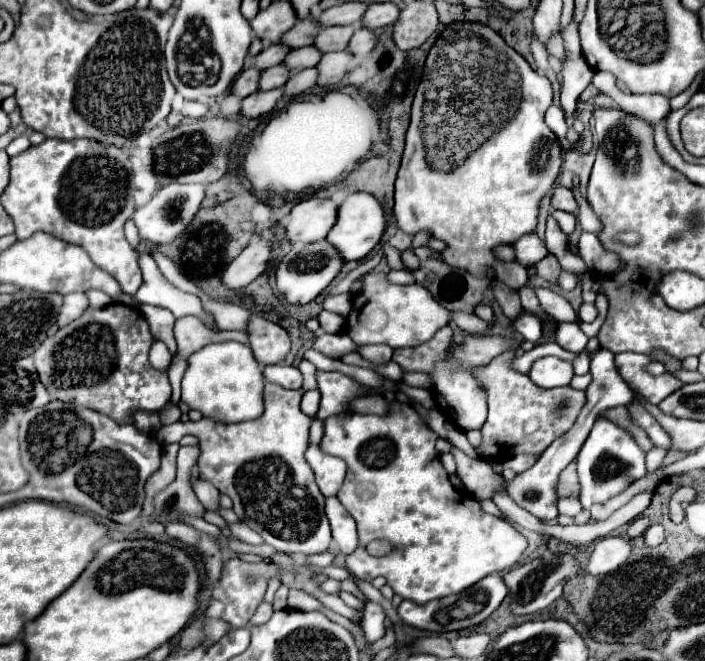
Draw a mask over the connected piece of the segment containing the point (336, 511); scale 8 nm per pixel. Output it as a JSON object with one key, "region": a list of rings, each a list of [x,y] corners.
{"region":[[[329,496],[327,498],[325,514],[327,514],[327,520],[331,524],[333,540],[337,542],[339,550],[343,554],[351,554],[357,548],[357,528],[355,528],[355,520],[345,512],[345,508],[341,506],[341,502],[335,496]]]}

